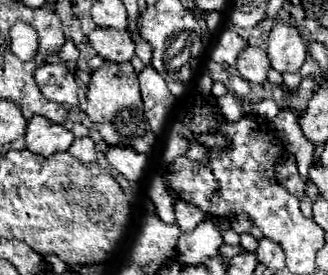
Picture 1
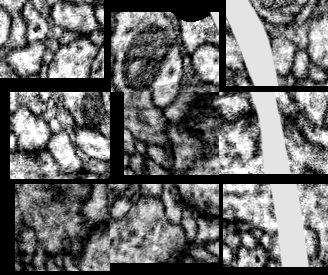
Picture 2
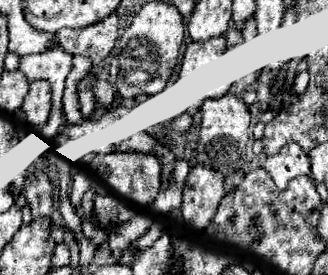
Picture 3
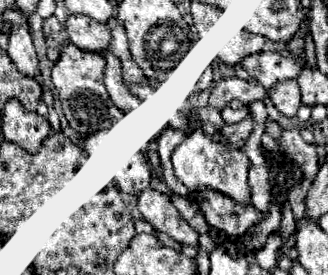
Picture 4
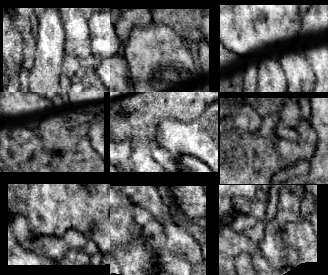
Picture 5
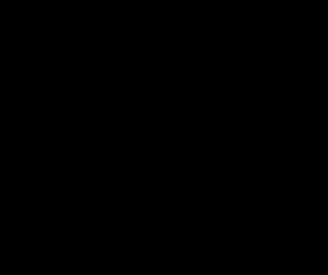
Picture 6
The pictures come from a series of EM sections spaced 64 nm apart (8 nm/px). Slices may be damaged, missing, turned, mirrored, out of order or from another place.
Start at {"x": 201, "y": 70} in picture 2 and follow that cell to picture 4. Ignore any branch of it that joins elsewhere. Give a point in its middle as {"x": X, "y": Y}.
{"x": 268, "y": 68}

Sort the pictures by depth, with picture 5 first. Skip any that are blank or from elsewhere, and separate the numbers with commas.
5, 3, 4, 1, 2

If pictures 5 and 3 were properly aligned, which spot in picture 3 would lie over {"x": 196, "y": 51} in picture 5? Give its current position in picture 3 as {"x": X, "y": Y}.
{"x": 119, "y": 24}

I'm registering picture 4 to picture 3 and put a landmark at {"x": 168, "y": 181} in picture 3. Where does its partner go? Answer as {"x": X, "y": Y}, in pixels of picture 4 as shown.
{"x": 163, "y": 167}

